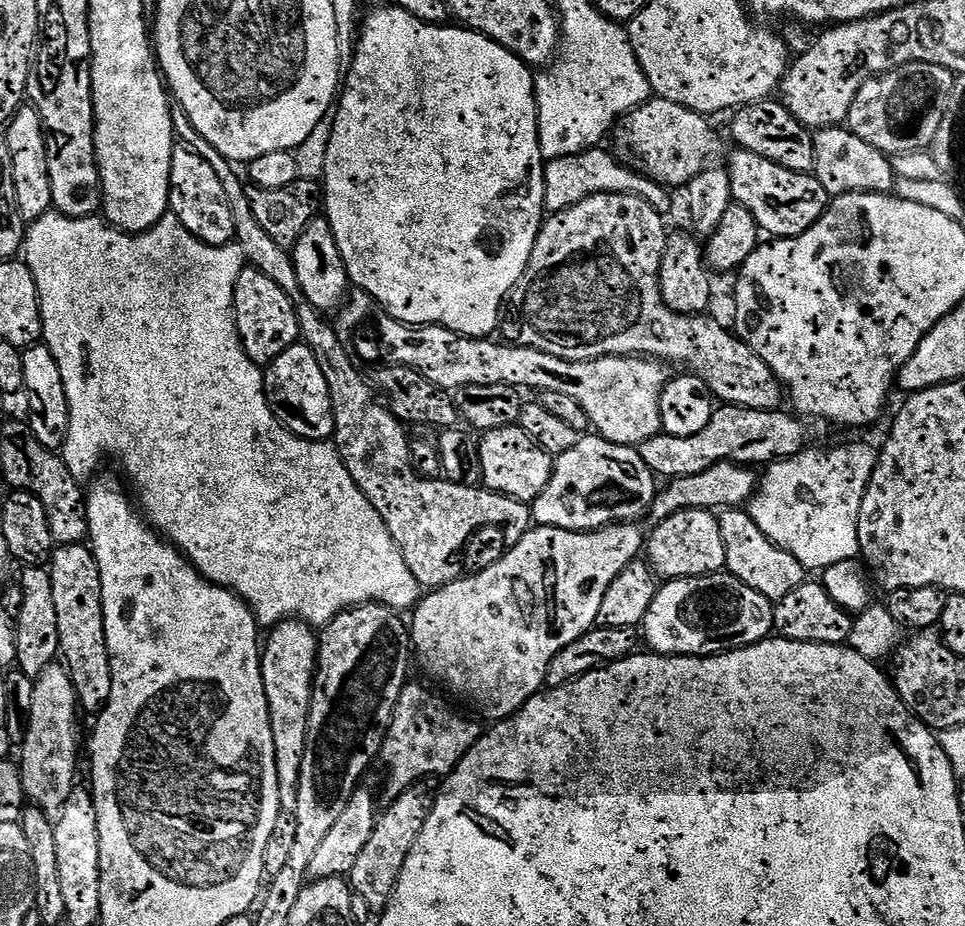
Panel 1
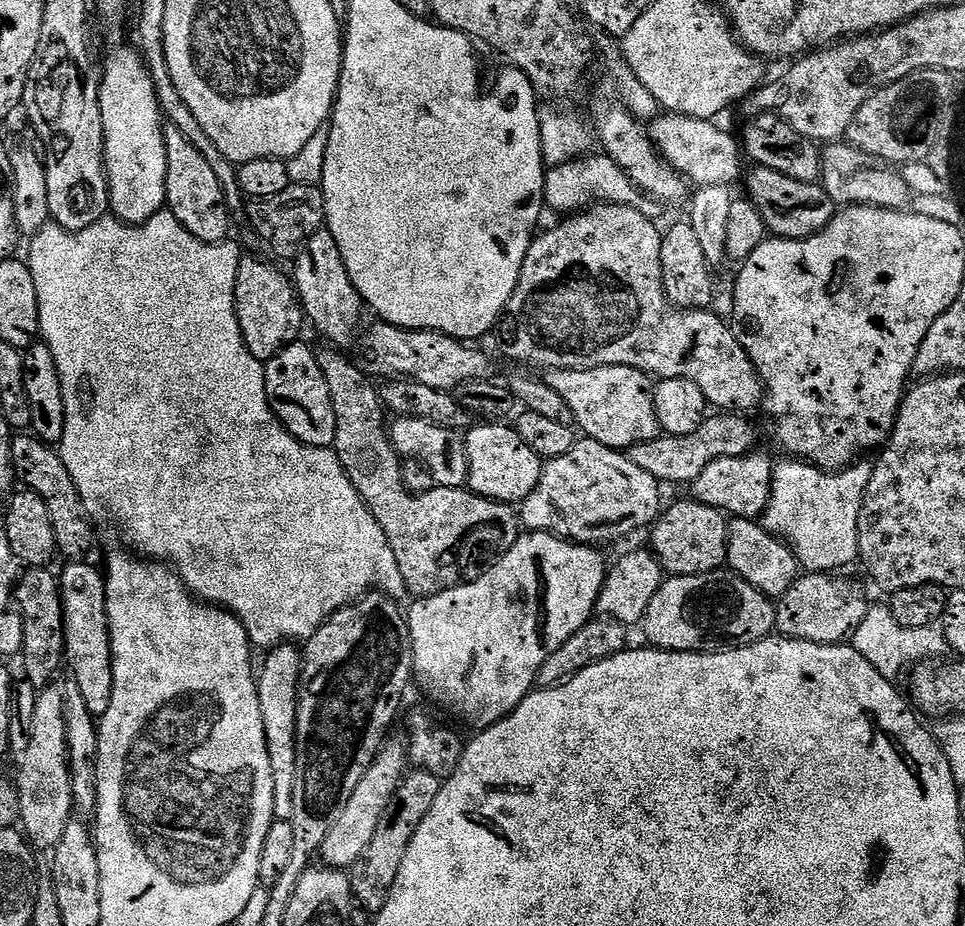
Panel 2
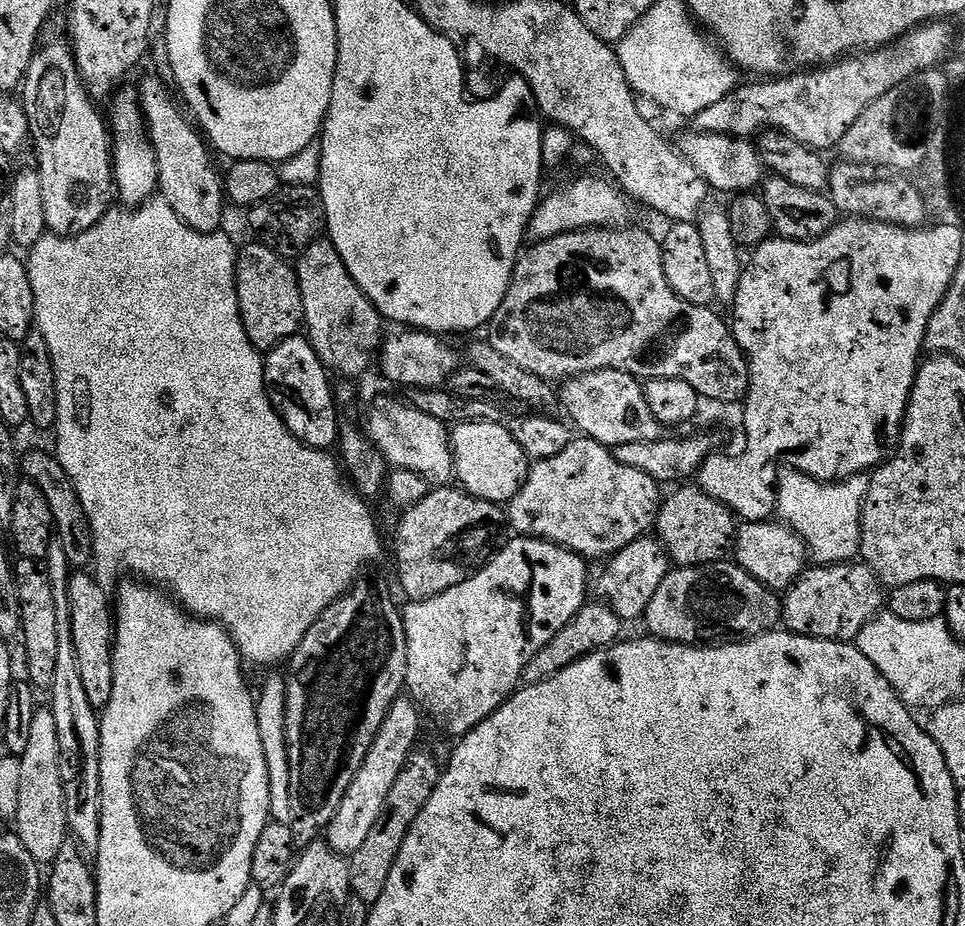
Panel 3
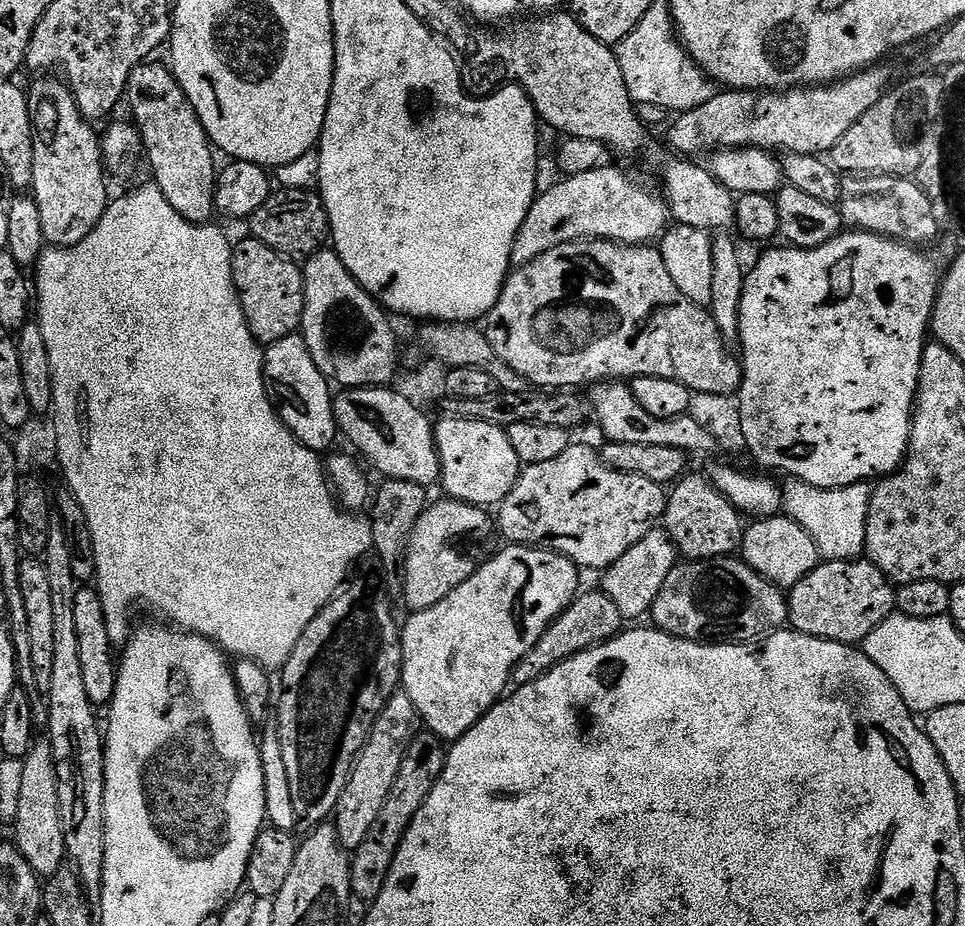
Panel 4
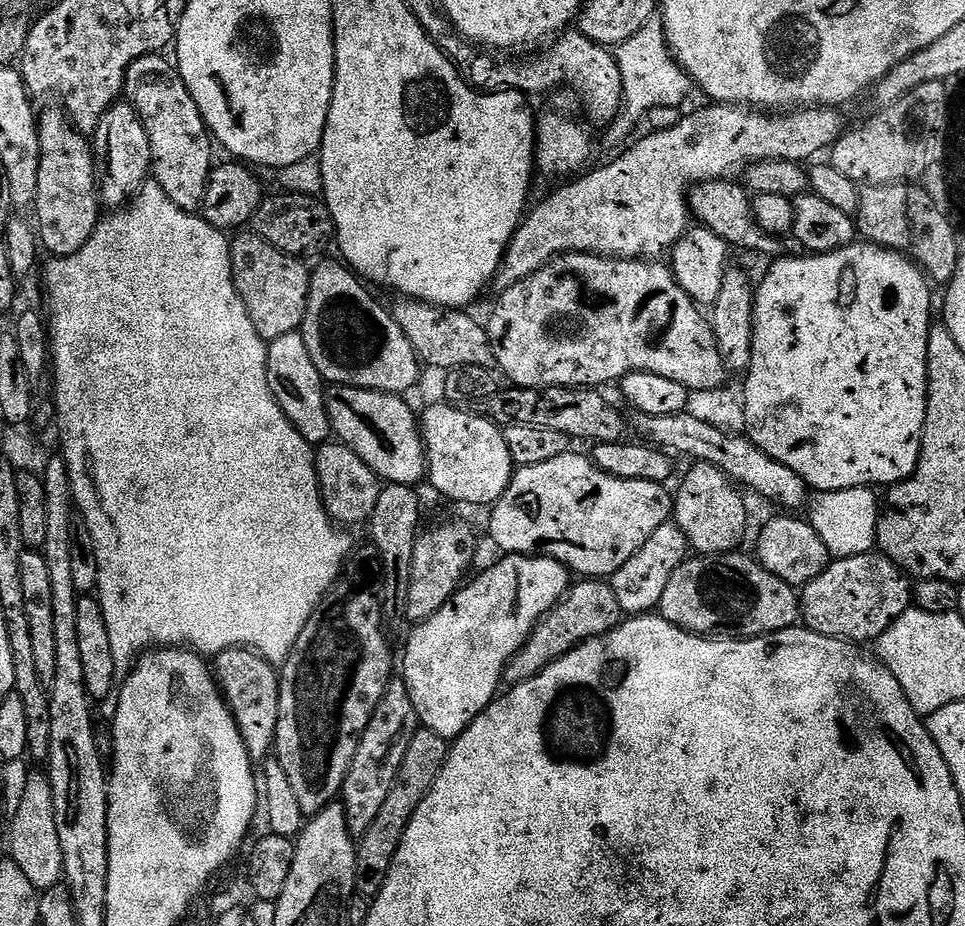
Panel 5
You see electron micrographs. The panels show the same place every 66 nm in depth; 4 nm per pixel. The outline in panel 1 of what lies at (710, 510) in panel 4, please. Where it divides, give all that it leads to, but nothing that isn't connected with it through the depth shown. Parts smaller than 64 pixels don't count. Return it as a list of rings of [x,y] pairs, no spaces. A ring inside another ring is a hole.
[[[691,508],[676,512],[672,516],[659,521],[655,525],[652,536],[646,540],[646,563],[657,577],[665,581],[694,578],[695,576],[710,576],[714,572],[724,572],[726,564],[726,549],[722,544],[721,531],[717,517],[707,508]]]

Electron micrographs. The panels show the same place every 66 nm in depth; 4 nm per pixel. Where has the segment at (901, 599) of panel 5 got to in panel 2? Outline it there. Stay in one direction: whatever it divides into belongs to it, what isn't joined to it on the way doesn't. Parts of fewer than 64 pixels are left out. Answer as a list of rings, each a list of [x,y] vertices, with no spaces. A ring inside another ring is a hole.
[[[804,574],[797,578],[789,589],[775,601],[776,627],[779,635],[787,636],[789,640],[805,640],[815,644],[839,644],[845,638],[851,637],[852,632],[862,618],[868,613],[869,601],[864,601],[864,596],[852,584],[843,584],[840,580],[832,580],[828,574]]]

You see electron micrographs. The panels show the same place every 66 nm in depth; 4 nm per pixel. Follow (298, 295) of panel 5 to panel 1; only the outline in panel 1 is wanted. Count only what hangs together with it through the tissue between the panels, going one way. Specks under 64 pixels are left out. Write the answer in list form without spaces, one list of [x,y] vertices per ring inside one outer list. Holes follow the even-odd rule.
[[[246,266],[242,274],[238,274],[234,290],[234,308],[240,345],[255,364],[271,364],[274,358],[278,358],[278,354],[282,354],[282,350],[301,339],[293,297],[288,296],[286,290],[282,290],[282,286],[274,282],[274,278],[266,278],[266,274],[262,274],[257,268]]]

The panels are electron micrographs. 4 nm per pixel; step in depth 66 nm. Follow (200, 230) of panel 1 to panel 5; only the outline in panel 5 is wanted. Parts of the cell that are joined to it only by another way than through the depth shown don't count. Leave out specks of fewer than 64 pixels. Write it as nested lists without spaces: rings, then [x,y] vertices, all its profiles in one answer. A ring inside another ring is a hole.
[[[157,54],[135,60],[124,79],[123,95],[139,114],[142,126],[150,138],[151,179],[162,186],[162,190],[166,190],[166,198],[174,202],[174,206],[196,214],[201,211],[208,178],[214,167],[214,140],[204,125],[190,90],[186,90],[186,82],[182,82],[180,69],[166,57]]]

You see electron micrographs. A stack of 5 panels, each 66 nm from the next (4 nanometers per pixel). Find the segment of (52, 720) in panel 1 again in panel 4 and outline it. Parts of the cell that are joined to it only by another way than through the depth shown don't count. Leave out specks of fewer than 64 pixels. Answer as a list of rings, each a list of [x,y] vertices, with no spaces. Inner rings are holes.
[[[48,742],[33,743],[27,756],[23,757],[22,790],[18,799],[18,816],[14,825],[14,843],[36,875],[41,878],[52,876],[65,867],[64,835],[62,818],[58,810],[58,782],[56,763],[52,757],[52,745]]]

